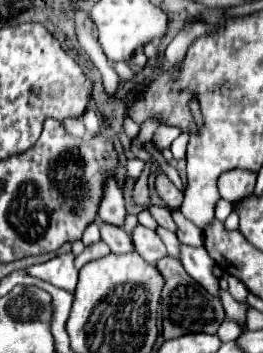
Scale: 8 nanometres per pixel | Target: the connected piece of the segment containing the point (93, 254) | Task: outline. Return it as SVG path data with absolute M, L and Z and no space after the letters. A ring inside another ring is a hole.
M96 241L96 243L92 243L92 245L84 247L84 251L82 251L80 255L76 255L74 267L76 267L76 269L82 269L82 267L84 267L88 261L100 259L100 257L104 257L104 255L108 255L108 253L110 253L108 245L106 245L104 241Z

